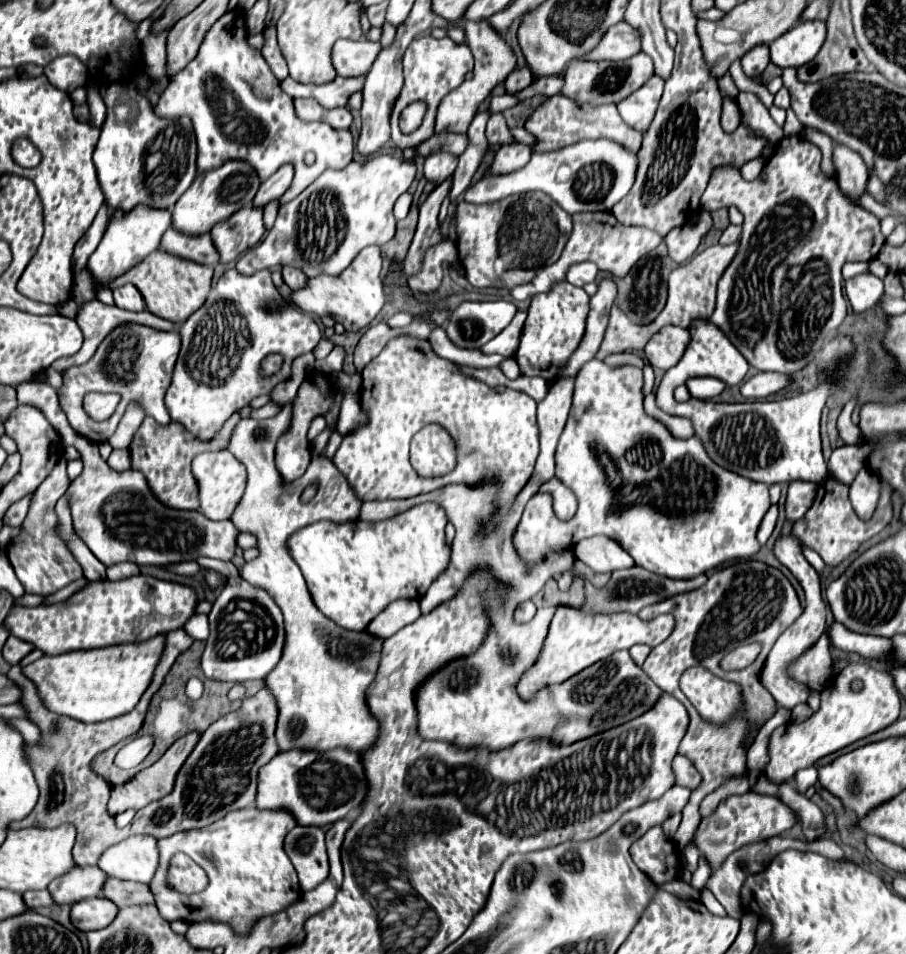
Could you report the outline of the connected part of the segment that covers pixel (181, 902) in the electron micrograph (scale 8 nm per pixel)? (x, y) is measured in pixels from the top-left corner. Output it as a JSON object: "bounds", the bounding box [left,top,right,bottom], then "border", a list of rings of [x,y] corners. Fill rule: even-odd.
{"bounds":[150,807,300,933],"border":[[[246,807],[226,813],[204,829],[190,829],[174,833],[158,841],[160,867],[150,881],[154,891],[160,891],[160,899],[168,899],[168,919],[186,919],[190,923],[198,919],[222,919],[230,923],[238,933],[248,933],[252,923],[270,913],[282,911],[298,899],[300,887],[296,871],[284,853],[284,837],[296,825],[296,819],[286,809],[258,809]],[[176,853],[186,853],[208,873],[208,887],[200,895],[184,895],[168,889],[168,865]]]}

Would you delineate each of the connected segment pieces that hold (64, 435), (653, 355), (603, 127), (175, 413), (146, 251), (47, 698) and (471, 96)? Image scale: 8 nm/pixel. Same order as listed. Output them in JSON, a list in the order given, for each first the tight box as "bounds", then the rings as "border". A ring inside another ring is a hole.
[{"bounds":[16,383,238,567],"border":[[[20,383],[16,387],[18,403],[40,409],[58,431],[62,445],[72,445],[80,451],[84,471],[70,483],[66,497],[72,511],[74,529],[88,549],[106,567],[122,561],[136,565],[174,565],[182,561],[196,561],[198,557],[232,559],[236,551],[238,529],[226,521],[212,521],[200,511],[180,511],[166,507],[154,497],[144,475],[136,469],[114,471],[98,453],[98,445],[78,437],[70,427],[64,411],[60,409],[56,391],[46,383]]]},{"bounds":[644,327,690,369],"border":[[[664,327],[658,331],[648,345],[644,347],[644,355],[654,369],[672,369],[678,359],[682,359],[686,347],[690,343],[690,333],[680,327]]]},{"bounds":[526,95,642,153],"border":[[[562,95],[548,97],[548,101],[530,115],[530,119],[526,121],[526,129],[538,139],[536,153],[562,149],[562,147],[572,145],[582,139],[600,139],[600,137],[614,139],[614,141],[630,147],[632,151],[638,151],[640,143],[642,143],[642,133],[630,129],[622,121],[614,103],[610,103],[606,107],[574,107],[574,103],[570,103],[570,99],[562,99]]]},{"bounds":[164,269,322,441],"border":[[[228,269],[206,303],[182,323],[178,331],[182,347],[164,401],[172,421],[184,425],[198,441],[212,441],[234,411],[248,407],[258,395],[268,395],[278,383],[288,381],[292,361],[310,353],[322,339],[322,331],[310,313],[290,303],[272,309],[274,299],[282,299],[282,295],[274,287],[270,271],[242,275]],[[268,353],[280,353],[284,365],[274,377],[262,379],[258,369]]]},{"bounds":[86,207,170,305],"border":[[[134,207],[134,211],[128,211],[126,215],[112,217],[98,249],[94,251],[94,255],[90,255],[88,265],[86,265],[86,269],[92,277],[98,301],[102,301],[106,305],[114,303],[110,283],[118,275],[124,275],[128,269],[138,265],[140,261],[144,261],[144,257],[148,257],[158,247],[158,239],[164,235],[164,231],[168,227],[170,227],[170,213],[168,211],[154,211],[150,207]]]},{"bounds":[24,633,166,723],"border":[[[160,633],[148,641],[120,643],[88,651],[68,651],[62,655],[42,655],[38,661],[26,665],[24,673],[36,683],[42,701],[50,707],[50,711],[84,723],[96,723],[120,717],[136,707],[146,687],[152,683],[164,645],[166,633]]]},{"bounds":[434,21,516,133],"border":[[[470,21],[468,27],[464,27],[464,33],[466,33],[466,43],[468,47],[472,49],[472,55],[476,59],[476,67],[474,67],[474,79],[472,81],[464,81],[458,89],[450,91],[438,105],[438,111],[436,111],[436,121],[434,121],[434,133],[466,133],[478,105],[490,95],[490,91],[502,83],[510,73],[512,69],[516,67],[516,57],[512,53],[512,49],[508,47],[508,43],[486,23],[474,23]]]}]

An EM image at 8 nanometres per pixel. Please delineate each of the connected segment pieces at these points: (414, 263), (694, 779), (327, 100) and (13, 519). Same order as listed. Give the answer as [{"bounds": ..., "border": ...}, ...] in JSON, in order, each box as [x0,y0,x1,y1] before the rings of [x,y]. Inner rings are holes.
[{"bounds":[400,177,452,277],"border":[[[448,177],[446,181],[442,181],[442,183],[426,197],[426,201],[420,205],[418,229],[416,229],[414,241],[412,241],[412,245],[410,245],[408,257],[406,257],[406,261],[404,261],[402,269],[400,269],[402,277],[408,277],[408,275],[412,275],[414,271],[418,271],[420,261],[422,261],[422,251],[426,251],[426,247],[430,247],[430,245],[442,241],[442,235],[440,235],[440,229],[438,229],[438,211],[440,211],[442,201],[448,197],[450,189],[452,189],[452,177]]]},{"bounds":[672,755,700,789],"border":[[[676,755],[674,763],[672,763],[672,773],[674,773],[674,781],[676,785],[684,785],[690,789],[696,789],[700,783],[700,773],[694,769],[694,765],[690,763],[690,759]]]},{"bounds":[280,77,364,109],"border":[[[288,77],[288,79],[280,81],[280,87],[290,97],[316,99],[324,109],[334,109],[334,107],[346,107],[348,97],[354,91],[360,91],[362,83],[364,83],[364,79],[336,77],[332,83],[326,83],[326,85],[302,85],[302,83],[296,83],[294,79]]]},{"bounds":[4,493,32,527],"border":[[[28,493],[26,497],[22,497],[20,501],[16,501],[8,511],[6,511],[6,515],[4,515],[4,523],[6,525],[12,525],[12,527],[16,527],[16,525],[22,525],[24,523],[24,519],[26,519],[26,515],[28,515],[28,509],[30,509],[30,503],[32,503],[32,493]]]}]

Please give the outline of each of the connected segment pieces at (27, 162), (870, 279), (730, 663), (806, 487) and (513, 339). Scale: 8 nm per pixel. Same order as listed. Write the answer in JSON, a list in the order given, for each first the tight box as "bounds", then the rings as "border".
[{"bounds":[12,139,41,167],"border":[[[18,139],[12,149],[12,157],[22,167],[36,167],[41,162],[41,153],[34,149],[26,139]]]},{"bounds":[844,273,884,315],"border":[[[864,273],[864,275],[856,275],[848,279],[844,283],[844,289],[846,289],[846,297],[850,301],[854,315],[862,315],[864,311],[872,309],[884,293],[882,279],[878,279],[872,273]]]},{"bounds":[722,645,760,669],"border":[[[758,645],[738,647],[738,649],[730,651],[730,655],[726,655],[726,659],[722,659],[722,669],[742,669],[742,667],[748,667],[756,659],[758,651],[760,651]]]},{"bounds":[786,481,818,521],"border":[[[810,481],[790,483],[788,497],[786,497],[786,517],[790,521],[798,521],[798,519],[802,519],[802,515],[806,515],[806,511],[814,503],[816,489],[818,489],[818,485],[810,483]]]},{"bounds":[480,311,526,357],"border":[[[518,311],[516,317],[512,319],[512,323],[498,337],[494,337],[490,343],[486,343],[486,347],[480,347],[482,352],[487,355],[500,354],[504,357],[512,357],[518,349],[524,319],[526,319],[526,311]]]}]

